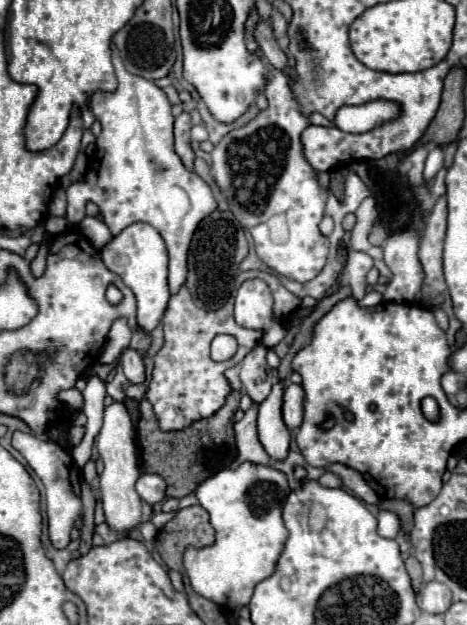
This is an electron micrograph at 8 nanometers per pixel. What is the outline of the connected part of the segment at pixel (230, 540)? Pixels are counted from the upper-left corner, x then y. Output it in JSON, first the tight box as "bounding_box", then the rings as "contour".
{"bounding_box":[183,463,288,609],"contour":[[[250,463],[238,469],[222,469],[198,485],[196,497],[210,513],[216,543],[202,549],[188,547],[184,551],[183,565],[196,593],[226,609],[240,609],[250,603],[254,585],[274,573],[274,561],[282,553],[286,541],[282,507],[288,493],[288,479],[282,471]]]}

